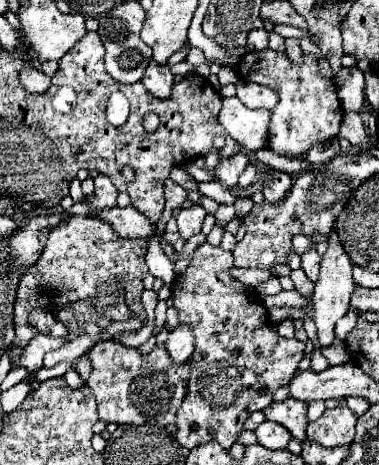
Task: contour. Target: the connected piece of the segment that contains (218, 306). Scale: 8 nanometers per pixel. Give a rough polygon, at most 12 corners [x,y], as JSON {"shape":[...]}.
{"shape":[[205,242],[171,284],[195,336],[175,418],[231,448],[305,342],[271,328],[233,254]]}

